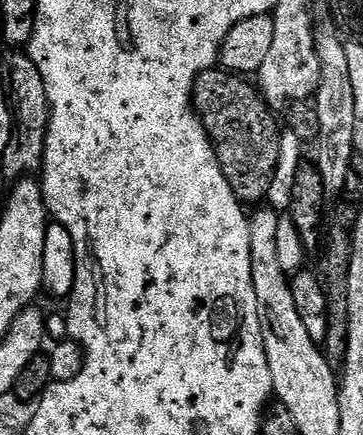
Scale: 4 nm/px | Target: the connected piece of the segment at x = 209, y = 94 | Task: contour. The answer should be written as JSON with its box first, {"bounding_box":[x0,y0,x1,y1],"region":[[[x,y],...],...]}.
{"bounding_box":[193,68,282,204],"region":[[[220,68],[202,73],[195,82],[193,109],[203,123],[224,177],[243,204],[263,203],[269,194],[280,158],[282,133],[273,109],[247,79]]]}

